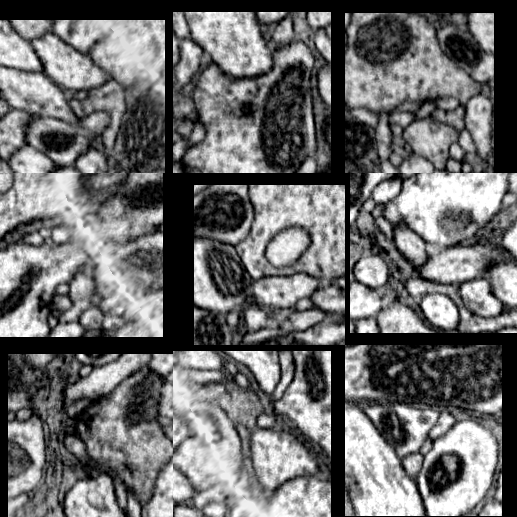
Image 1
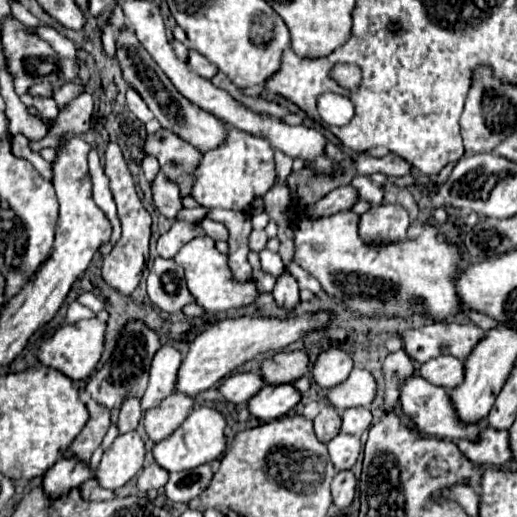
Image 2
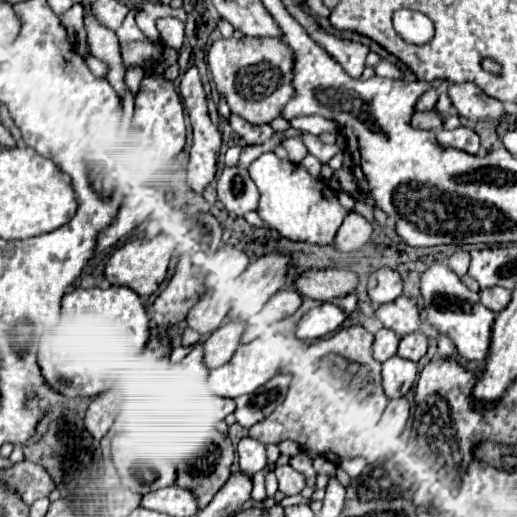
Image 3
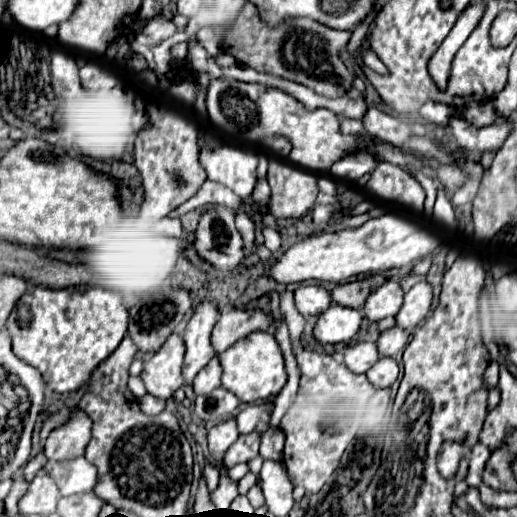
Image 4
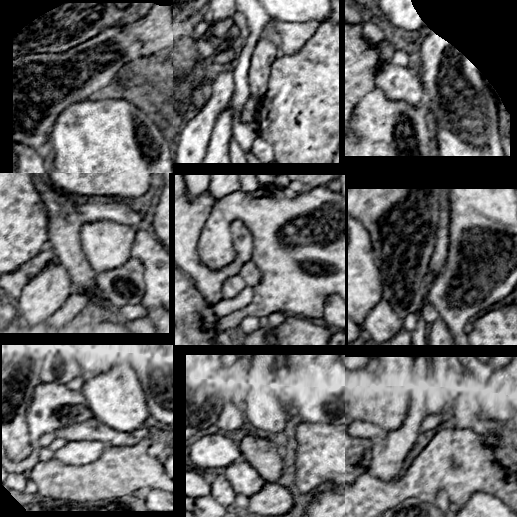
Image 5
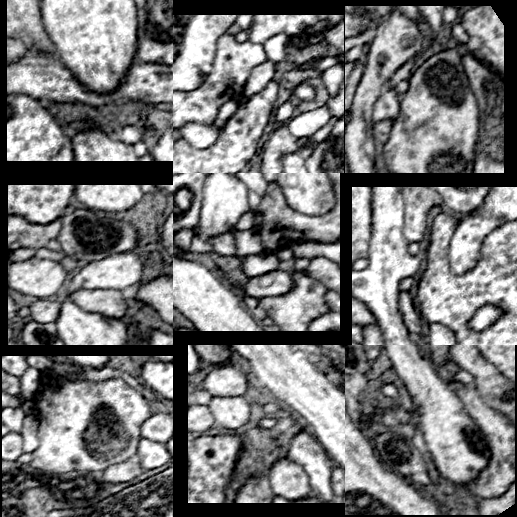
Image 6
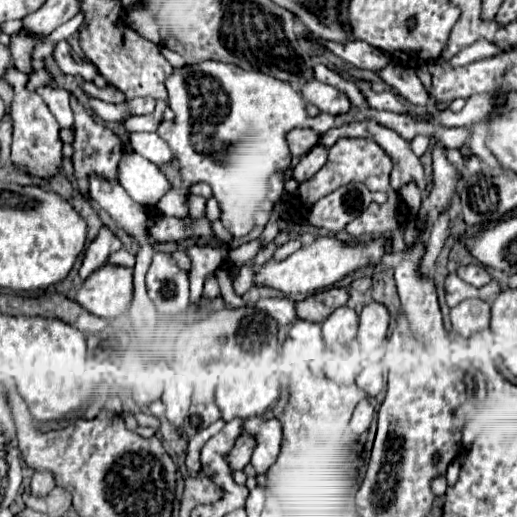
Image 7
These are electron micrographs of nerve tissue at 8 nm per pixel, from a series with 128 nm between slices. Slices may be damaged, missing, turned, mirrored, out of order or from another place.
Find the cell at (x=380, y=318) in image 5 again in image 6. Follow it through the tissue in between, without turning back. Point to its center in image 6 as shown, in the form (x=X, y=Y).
(x=409, y=314)

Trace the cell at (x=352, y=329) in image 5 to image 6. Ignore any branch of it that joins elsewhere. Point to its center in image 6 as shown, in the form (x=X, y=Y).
(x=326, y=272)

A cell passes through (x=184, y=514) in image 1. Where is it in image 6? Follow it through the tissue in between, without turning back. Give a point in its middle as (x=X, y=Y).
(x=110, y=303)

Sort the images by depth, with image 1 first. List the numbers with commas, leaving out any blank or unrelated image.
1, 3, 2, 6, 4, 7, 5

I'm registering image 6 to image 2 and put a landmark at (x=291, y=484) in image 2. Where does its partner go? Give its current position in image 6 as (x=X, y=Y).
(x=93, y=427)

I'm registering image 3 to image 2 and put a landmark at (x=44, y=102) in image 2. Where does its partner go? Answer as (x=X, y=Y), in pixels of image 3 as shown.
(x=121, y=7)

